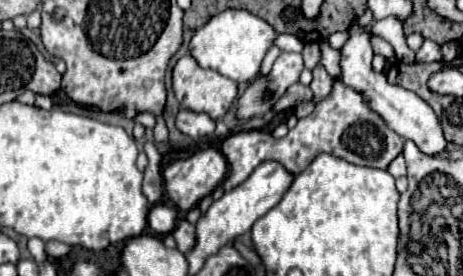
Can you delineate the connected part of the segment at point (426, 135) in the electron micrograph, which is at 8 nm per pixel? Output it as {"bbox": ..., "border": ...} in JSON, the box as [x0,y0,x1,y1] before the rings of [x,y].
{"bbox":[342,21,446,155],"border":[[[356,21],[350,25],[348,29],[350,33],[350,41],[342,47],[342,81],[356,89],[362,99],[366,99],[368,107],[382,115],[382,121],[392,129],[396,131],[400,137],[404,139],[410,139],[418,145],[418,149],[426,155],[436,155],[440,151],[446,149],[446,139],[442,135],[442,127],[440,127],[440,121],[436,117],[436,113],[432,111],[432,107],[420,99],[418,95],[414,95],[414,91],[408,91],[404,87],[398,87],[398,85],[390,85],[386,81],[386,77],[380,77],[374,69],[372,69],[372,47],[370,47],[370,35],[364,33]]]}

